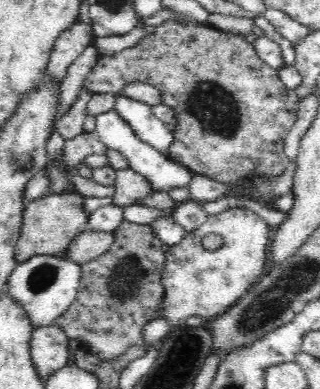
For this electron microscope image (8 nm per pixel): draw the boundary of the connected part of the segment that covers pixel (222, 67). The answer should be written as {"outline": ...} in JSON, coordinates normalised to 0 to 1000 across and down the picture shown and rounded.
{"outline":[[[513,54],[506,64],[488,67],[488,80],[463,95],[441,100],[425,116],[400,118],[394,126],[356,134],[353,139],[319,139],[306,144],[300,167],[281,180],[281,188],[269,190],[259,203],[259,224],[297,239],[347,239],[369,247],[378,229],[397,213],[444,211],[466,213],[494,229],[500,237],[503,262],[522,270],[547,301],[547,321],[538,329],[541,360],[531,383],[525,383],[525,404],[534,414],[575,424],[594,442],[616,450],[631,450],[688,468],[709,486],[713,501],[706,506],[731,506],[731,512],[763,509],[781,517],[806,517],[838,530],[853,530],[872,512],[859,501],[847,501],[844,494],[813,494],[813,488],[788,488],[781,501],[763,491],[763,478],[794,481],[797,463],[813,468],[863,468],[866,458],[881,455],[894,442],[903,419],[903,404],[891,388],[891,357],[913,332],[919,314],[925,311],[925,283],[934,272],[934,254],[922,231],[897,226],[888,211],[872,201],[872,185],[844,172],[813,144],[806,144],[806,129],[788,108],[769,105],[769,98],[756,87],[731,87],[675,75],[669,67],[634,59],[619,69],[581,69],[578,64],[556,64],[541,54]]]}

